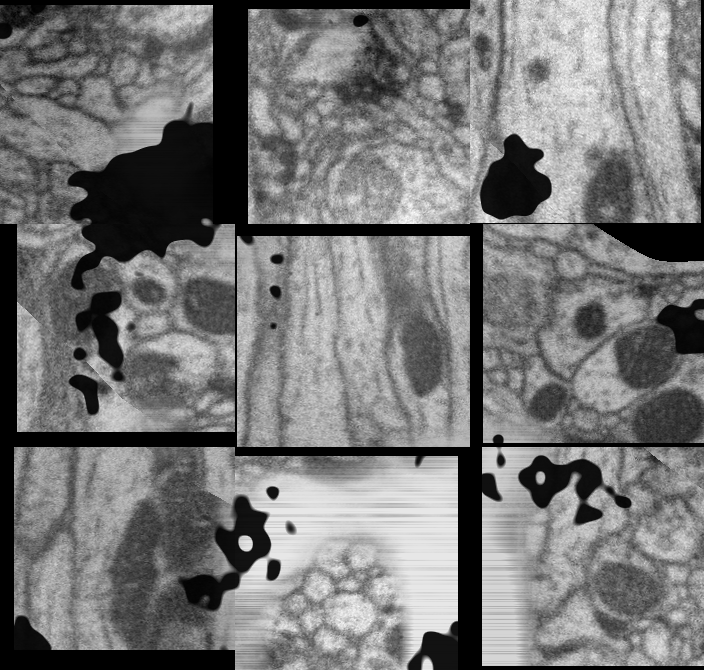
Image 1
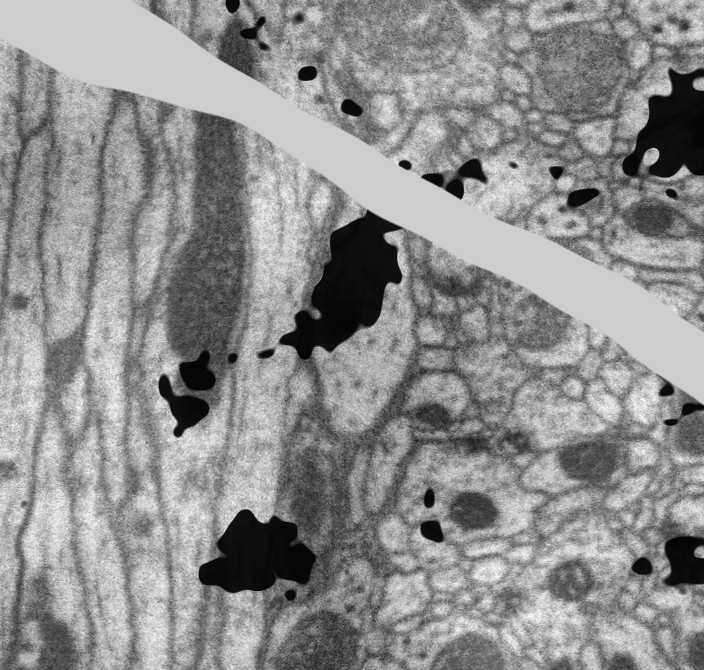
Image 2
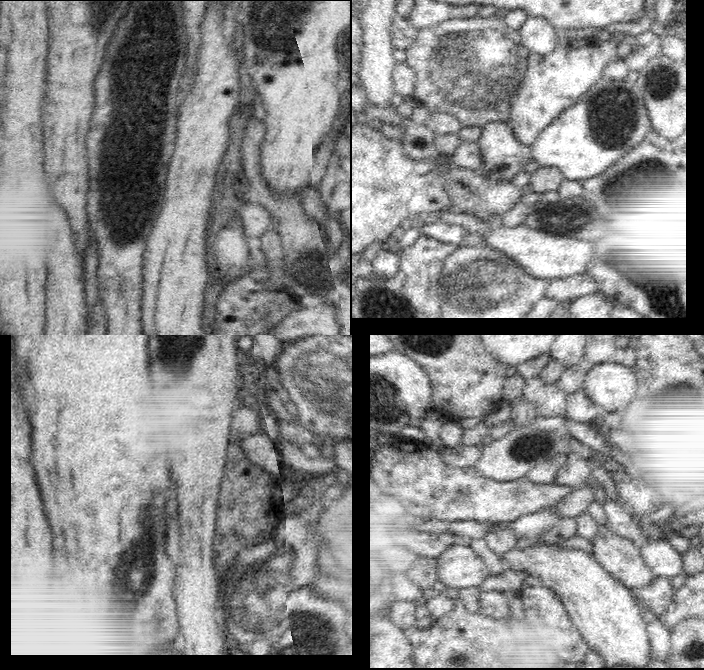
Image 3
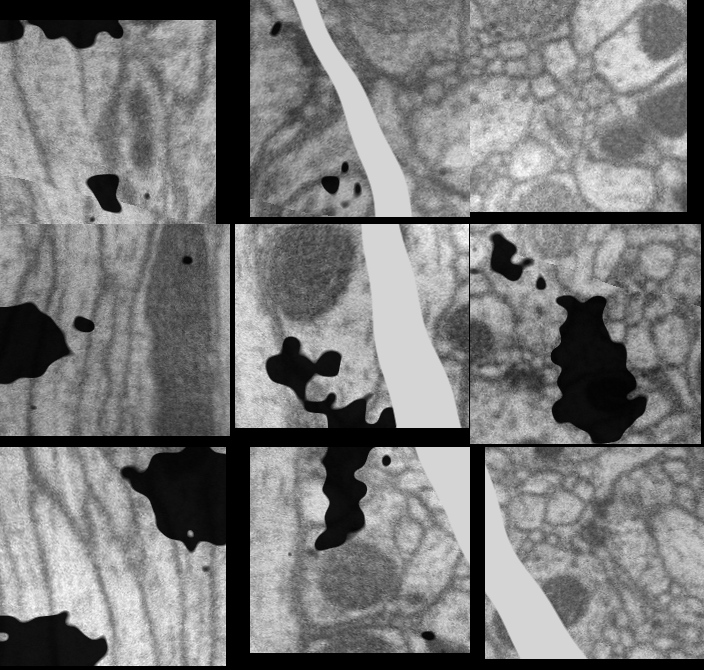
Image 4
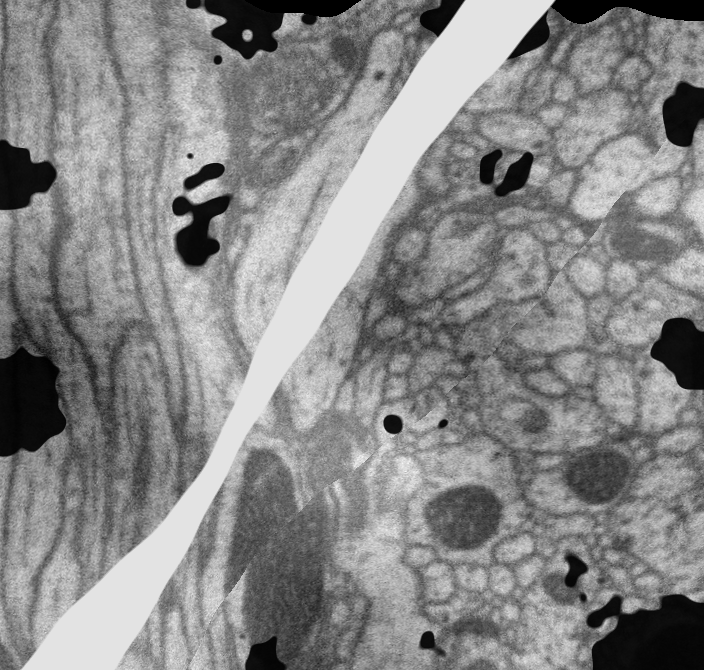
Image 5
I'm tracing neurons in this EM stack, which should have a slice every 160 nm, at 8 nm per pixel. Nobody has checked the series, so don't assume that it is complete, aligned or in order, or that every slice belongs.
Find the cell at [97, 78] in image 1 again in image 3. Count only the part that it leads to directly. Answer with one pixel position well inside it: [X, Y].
[624, 561]

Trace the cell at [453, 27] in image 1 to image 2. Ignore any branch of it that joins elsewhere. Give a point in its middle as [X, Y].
[578, 0]

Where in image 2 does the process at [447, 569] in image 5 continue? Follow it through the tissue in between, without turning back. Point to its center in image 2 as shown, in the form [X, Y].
[405, 594]

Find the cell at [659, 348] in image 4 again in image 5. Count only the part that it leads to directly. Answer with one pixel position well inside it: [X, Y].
[666, 376]

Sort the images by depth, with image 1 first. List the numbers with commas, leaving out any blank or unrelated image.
1, 3, 4, 2, 5

